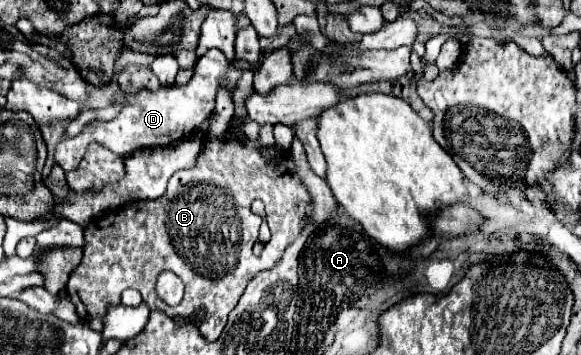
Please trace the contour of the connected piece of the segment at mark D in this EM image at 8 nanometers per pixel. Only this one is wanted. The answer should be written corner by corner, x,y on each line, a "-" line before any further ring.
212,48
208,50
204,56
198,58
196,62
196,72
192,76
192,80
186,86
160,86
156,92
150,90
138,90
134,94
124,94
124,92
116,92
114,102
126,102
126,106
120,110
120,114
114,120
92,120
78,136
68,138
62,136
62,140
56,146
54,152
54,160
56,164
62,166
64,172
76,170
76,166
80,164
86,146
96,142
108,150
112,150
114,154
132,154
134,150
140,148
152,148
152,146
168,146
168,142
176,142
180,138
186,138
188,134
194,134
194,130
210,116
212,108
214,108
214,98
216,98
216,90
218,90
218,76
220,74
228,74
228,90
234,90
236,80
242,76
242,70
236,70
228,64
226,56

